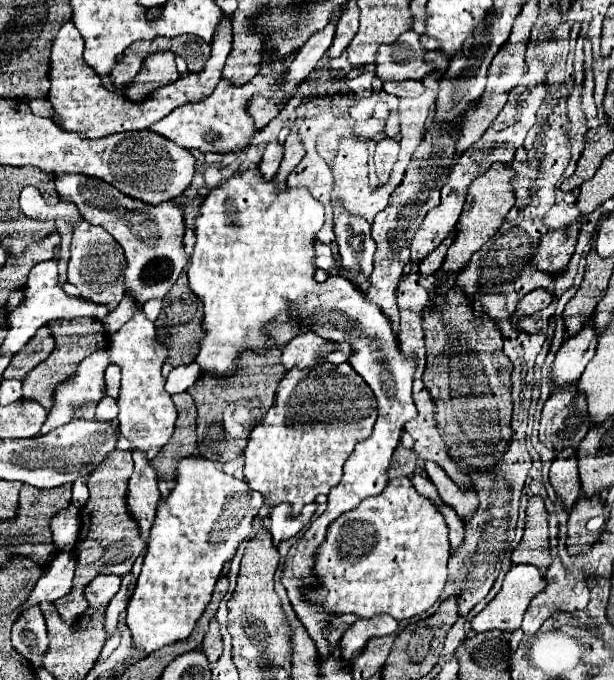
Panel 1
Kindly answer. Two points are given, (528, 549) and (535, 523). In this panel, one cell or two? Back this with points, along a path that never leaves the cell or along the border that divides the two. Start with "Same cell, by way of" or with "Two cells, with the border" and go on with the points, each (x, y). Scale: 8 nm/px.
Same cell, by way of (534, 536)

